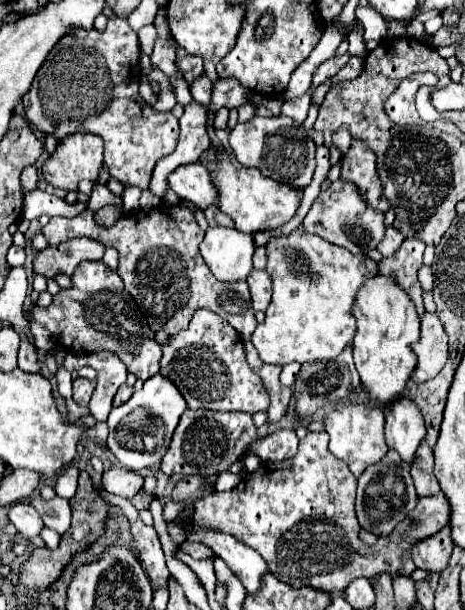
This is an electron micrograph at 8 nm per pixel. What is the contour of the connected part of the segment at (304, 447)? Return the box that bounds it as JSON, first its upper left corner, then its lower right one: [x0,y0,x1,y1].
[193,432,449,594]

